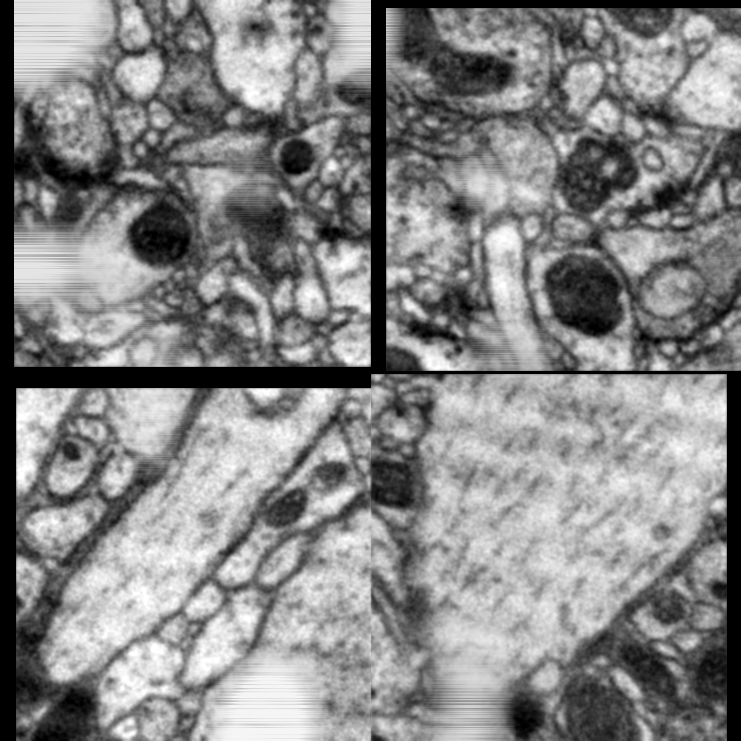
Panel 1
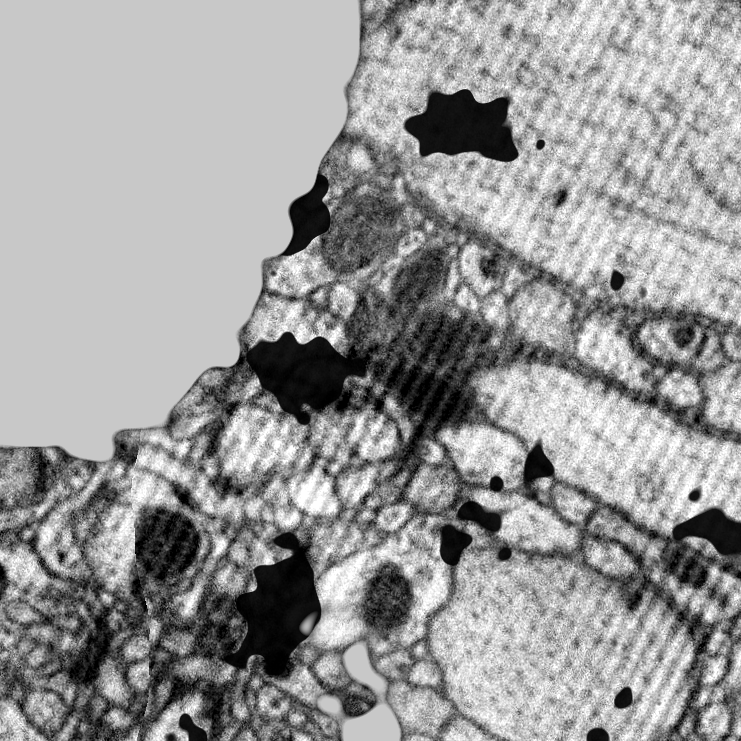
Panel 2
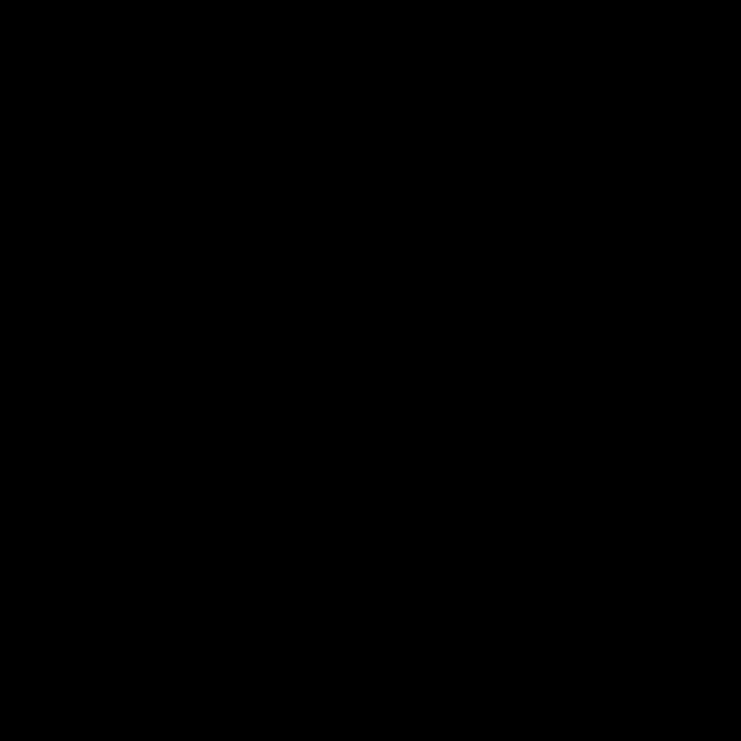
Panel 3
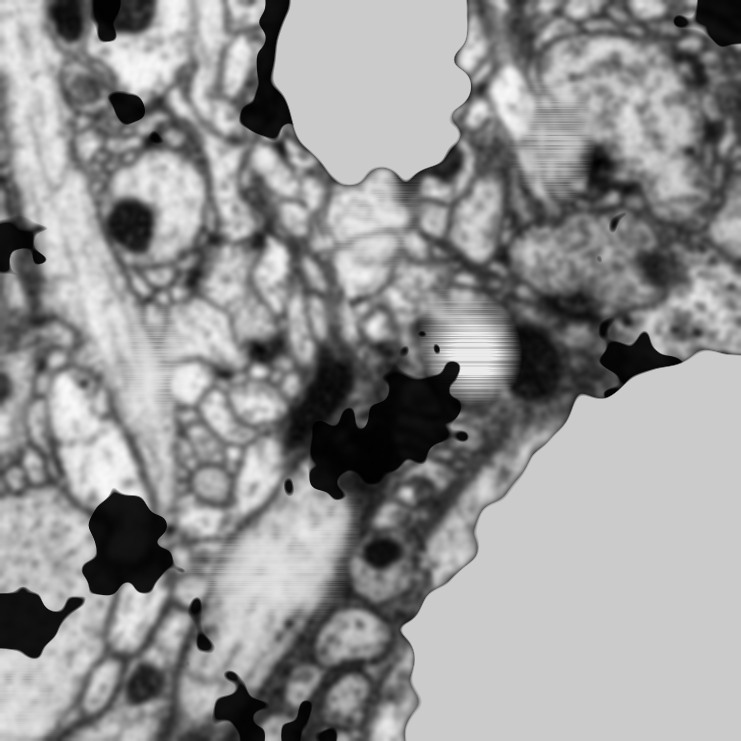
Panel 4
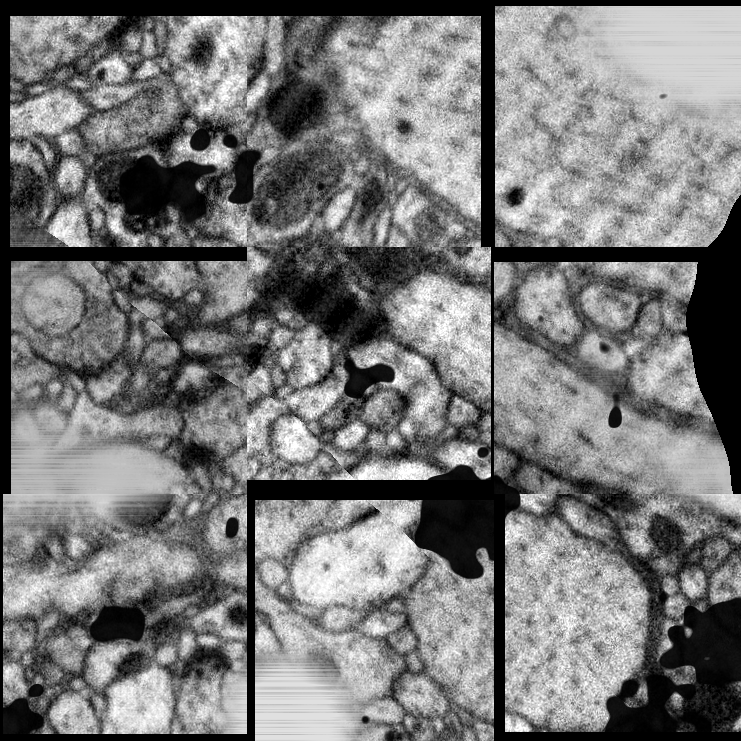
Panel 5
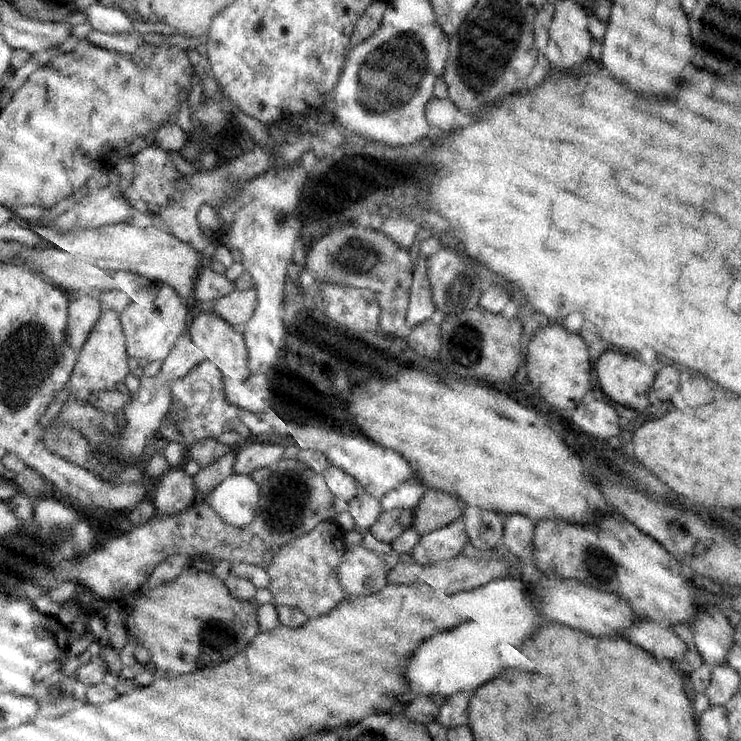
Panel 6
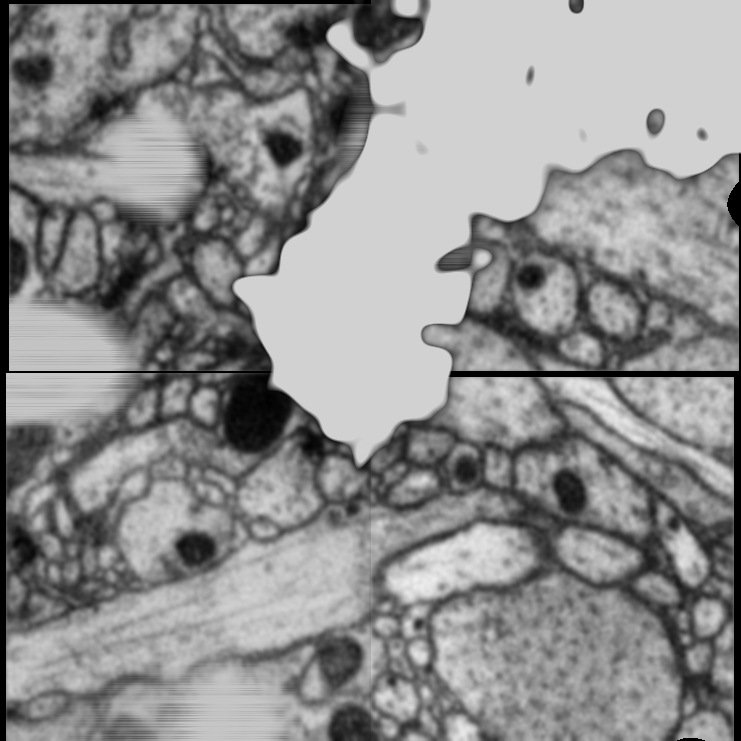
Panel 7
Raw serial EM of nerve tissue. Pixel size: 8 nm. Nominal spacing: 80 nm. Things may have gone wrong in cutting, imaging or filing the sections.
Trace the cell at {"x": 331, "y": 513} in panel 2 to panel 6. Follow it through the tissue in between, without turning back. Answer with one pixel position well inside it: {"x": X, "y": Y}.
{"x": 360, "y": 572}

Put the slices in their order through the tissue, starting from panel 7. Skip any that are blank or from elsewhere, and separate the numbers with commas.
7, 6, 4, 5, 1, 2

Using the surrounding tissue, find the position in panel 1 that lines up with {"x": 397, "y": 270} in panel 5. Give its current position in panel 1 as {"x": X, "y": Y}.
{"x": 21, "y": 673}

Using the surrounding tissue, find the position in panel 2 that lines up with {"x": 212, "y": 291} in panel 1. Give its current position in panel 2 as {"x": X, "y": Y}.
{"x": 125, "y": 648}

